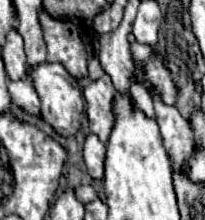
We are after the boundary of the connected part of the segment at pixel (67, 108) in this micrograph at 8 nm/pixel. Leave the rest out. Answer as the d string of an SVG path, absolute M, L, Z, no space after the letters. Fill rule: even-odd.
M43 62L43 64L37 64L29 76L31 76L33 88L41 100L43 120L47 124L51 124L53 130L59 132L61 136L73 136L79 130L81 118L83 118L83 94L79 90L79 86L75 84L75 80L65 70L65 66L59 62Z

